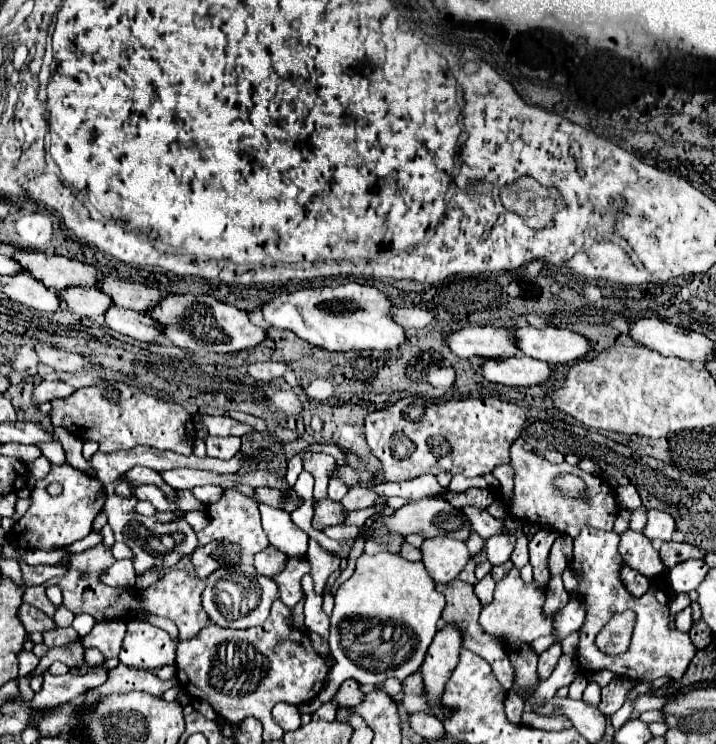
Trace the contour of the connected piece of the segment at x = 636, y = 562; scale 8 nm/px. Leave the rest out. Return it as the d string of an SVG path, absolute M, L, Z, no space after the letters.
M627 530L621 534L619 542L619 554L623 556L623 562L631 566L633 570L641 572L647 578L655 578L663 572L663 562L659 558L659 552L653 550L651 540L643 536L641 532Z

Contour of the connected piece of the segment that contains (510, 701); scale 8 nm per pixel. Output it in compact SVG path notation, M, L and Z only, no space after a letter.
M507 694L505 696L505 712L507 712L507 718L513 724L519 724L521 722L523 708L525 708L525 702L519 696L515 696L515 694Z

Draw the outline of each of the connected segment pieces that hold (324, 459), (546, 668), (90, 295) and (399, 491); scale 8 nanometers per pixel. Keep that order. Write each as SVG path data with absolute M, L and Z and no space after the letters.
M307 452L303 456L303 470L307 470L315 480L313 497L317 500L328 496L328 483L335 470L335 458L323 452Z
M553 644L549 650L545 650L541 656L539 656L539 680L547 680L557 664L561 656L561 644Z
M83 286L65 288L63 292L57 292L57 296L63 300L63 308L79 316L87 316L99 324L103 324L103 314L113 304L113 300L107 298L107 294L95 288L83 288Z
M419 476L417 480L409 482L387 482L373 488L379 496L403 496L407 500L421 500L427 496L437 496L445 488L441 488L435 480L435 476Z

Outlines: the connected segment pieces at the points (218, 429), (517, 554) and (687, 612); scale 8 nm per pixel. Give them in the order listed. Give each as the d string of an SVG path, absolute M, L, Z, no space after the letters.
M201 414L201 422L205 428L209 428L211 436L245 436L245 434L255 434L255 428L237 422L229 416L207 416Z
M513 530L511 536L517 538L517 544L515 544L515 550L511 554L511 562L517 566L517 568L523 568L527 562L529 562L529 552L527 552L527 538L523 534L523 530Z
M687 607L684 611L675 616L675 626L682 632L689 632L693 625L692 622L692 609Z

